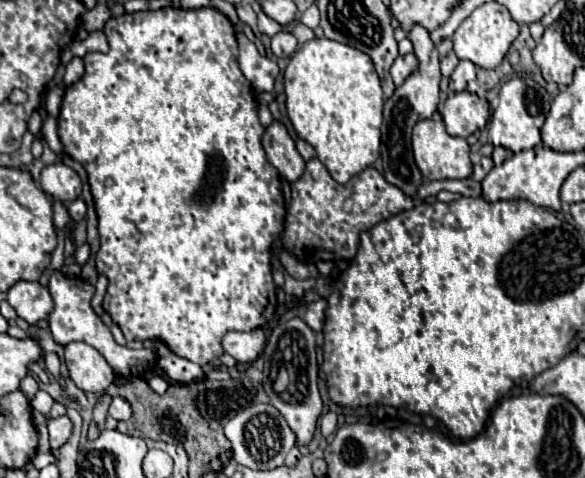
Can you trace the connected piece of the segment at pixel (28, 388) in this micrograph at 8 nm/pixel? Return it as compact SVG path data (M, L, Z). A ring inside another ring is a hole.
M27 375L23 381L21 381L21 385L19 385L19 389L23 391L23 395L27 397L27 401L31 403L33 401L33 397L35 397L35 393L39 391L39 387L37 387L37 381L31 377L31 375Z

